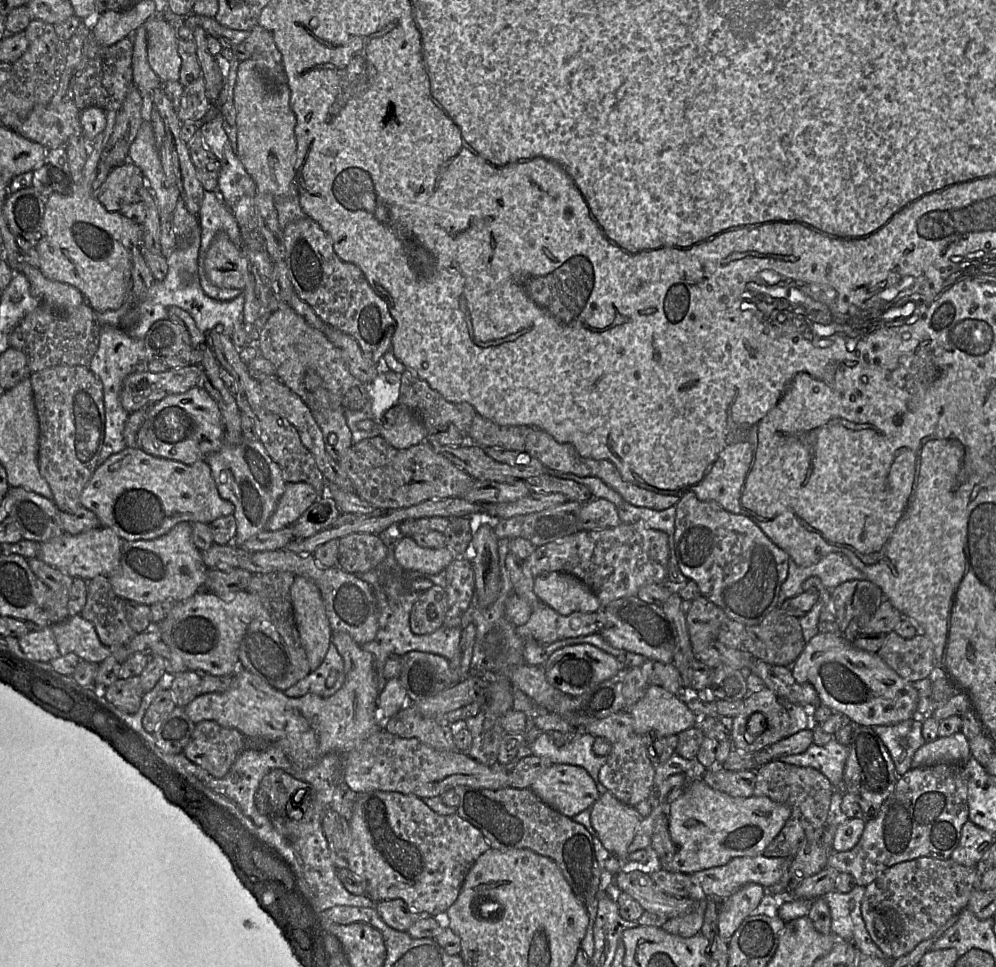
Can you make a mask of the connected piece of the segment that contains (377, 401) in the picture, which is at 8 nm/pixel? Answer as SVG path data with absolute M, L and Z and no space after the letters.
M382 357L377 364L377 376L371 383L366 384L374 421L379 421L389 408L399 404L401 382L388 382L385 377L387 371L388 366Z

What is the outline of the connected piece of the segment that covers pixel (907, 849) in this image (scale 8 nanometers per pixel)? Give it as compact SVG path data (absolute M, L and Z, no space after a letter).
M939 763L909 770L898 778L895 789L877 815L866 820L858 843L848 851L829 854L826 867L851 874L856 885L867 886L887 868L919 857L948 860L958 846L962 827L969 820L968 771L964 764Z

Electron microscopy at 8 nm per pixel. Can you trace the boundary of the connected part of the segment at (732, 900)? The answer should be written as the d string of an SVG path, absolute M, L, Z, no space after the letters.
M748 883L718 905L718 934L728 941L742 921L752 915L766 893L766 889L756 883Z

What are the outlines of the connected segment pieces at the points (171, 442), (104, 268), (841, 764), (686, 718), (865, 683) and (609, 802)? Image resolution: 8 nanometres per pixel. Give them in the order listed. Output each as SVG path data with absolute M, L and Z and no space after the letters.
M202 386L172 394L149 408L142 449L153 456L191 465L225 444L225 428L218 405Z
M117 111L105 113L105 129L88 145L88 155L79 181L73 182L70 194L54 192L47 197L41 238L35 246L41 273L52 281L78 289L95 312L119 309L128 300L132 283L131 250L142 245L143 233L141 225L119 212L107 212L92 189L102 151L116 121Z
M835 737L824 746L812 743L808 749L795 755L779 758L784 763L801 767L812 767L823 773L838 789L844 789L844 769L848 757L848 746L837 742Z
M648 686L644 696L629 714L639 735L677 735L693 727L698 716L686 704L686 697L676 696L661 686Z
M818 633L814 636L808 643L806 643L804 650L802 651L799 658L791 666L794 679L798 683L810 683L816 689L822 706L831 708L834 713L842 713L846 715L851 722L855 722L860 725L865 726L875 726L875 725L895 725L902 721L911 719L917 710L919 694L917 689L914 687L913 683L910 683L899 676L892 668L890 668L885 661L877 654L870 653L864 650L860 650L853 646L853 644L848 641L842 633Z
M608 790L600 793L590 808L590 821L601 843L607 851L617 857L628 855L628 847L634 839L641 818L635 807L622 803Z

